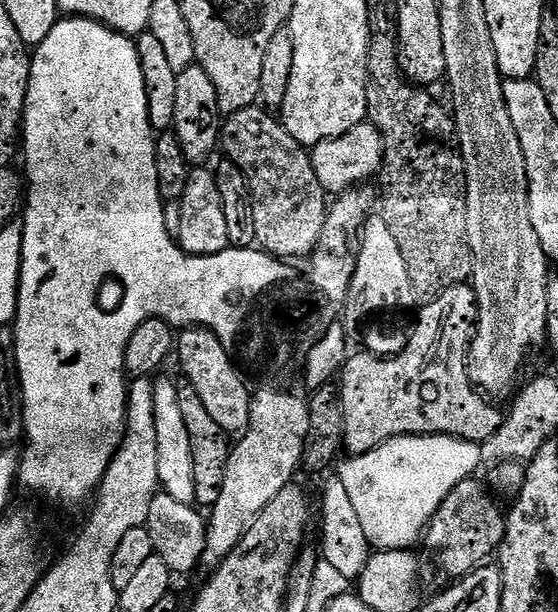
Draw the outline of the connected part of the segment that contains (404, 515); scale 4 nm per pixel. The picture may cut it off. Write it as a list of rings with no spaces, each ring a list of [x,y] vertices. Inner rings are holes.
[[[396,436],[366,454],[348,458],[344,465],[341,463],[338,474],[350,494],[351,505],[362,522],[363,533],[366,534],[371,547],[382,552],[399,548],[411,549],[412,543],[419,536],[421,539],[425,535],[438,506],[446,502],[450,490],[454,490],[458,482],[477,475],[480,448],[477,441],[464,440],[461,436]]]

